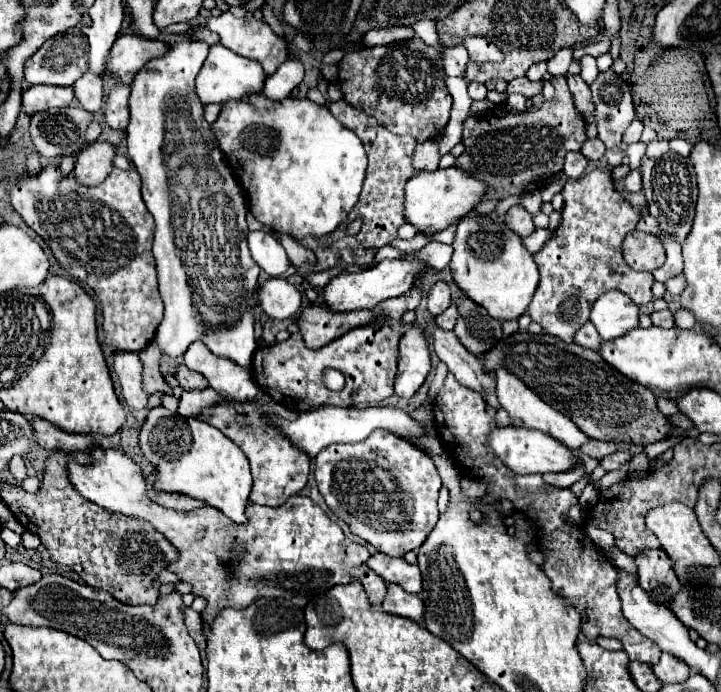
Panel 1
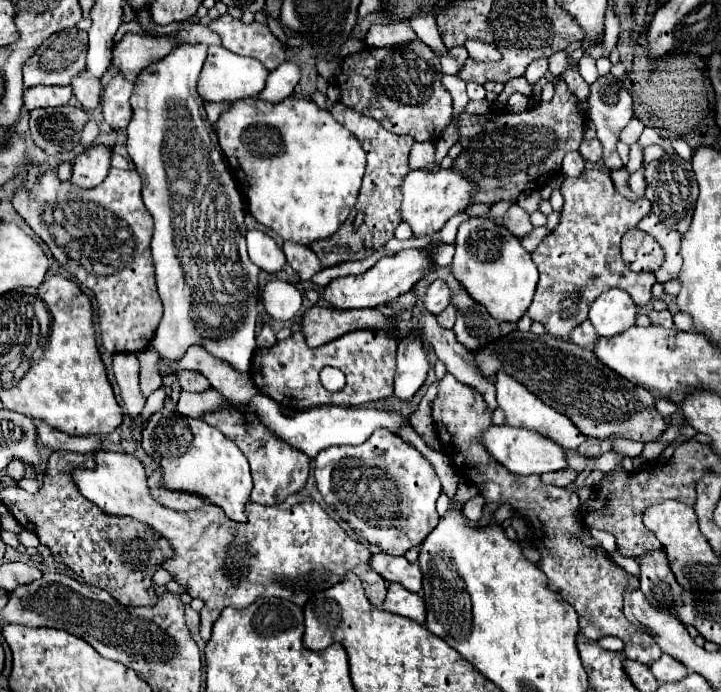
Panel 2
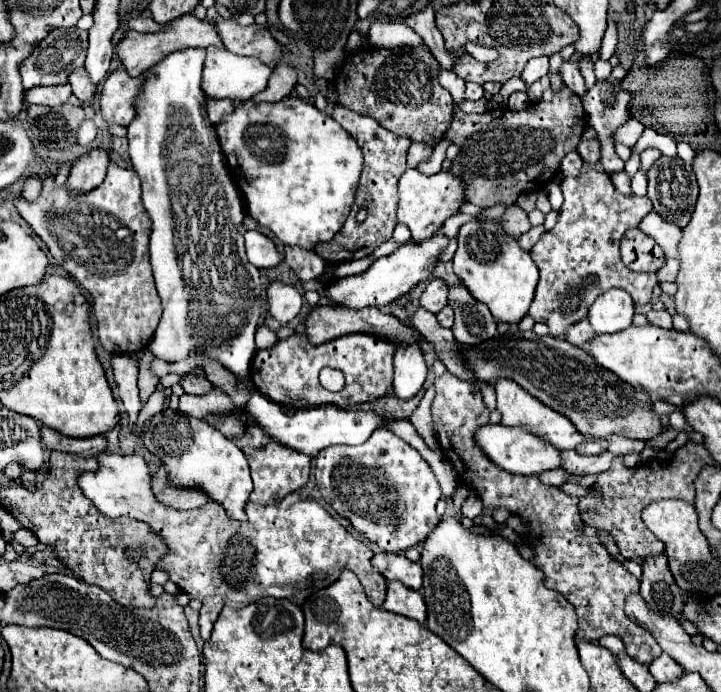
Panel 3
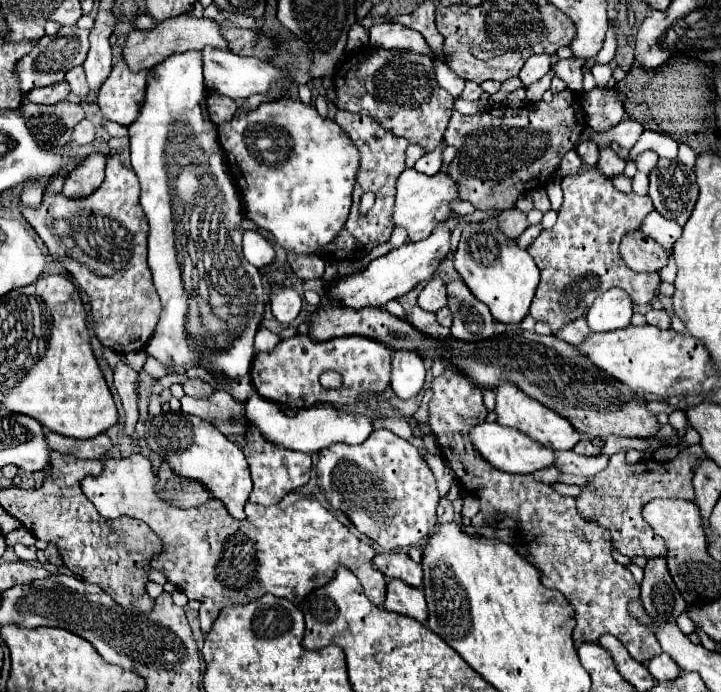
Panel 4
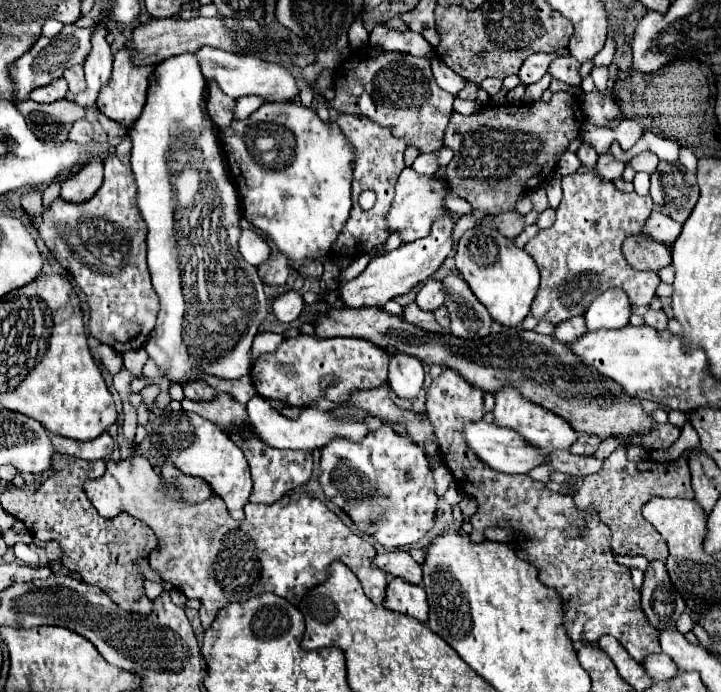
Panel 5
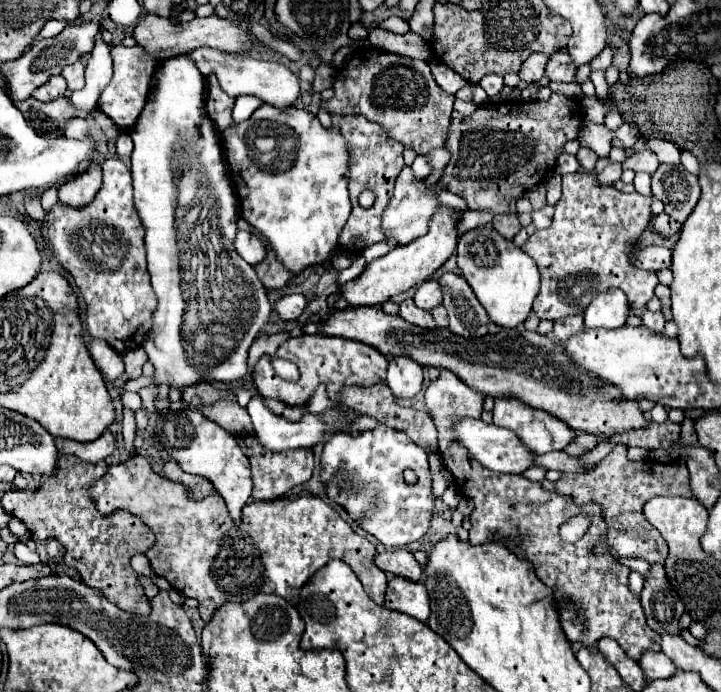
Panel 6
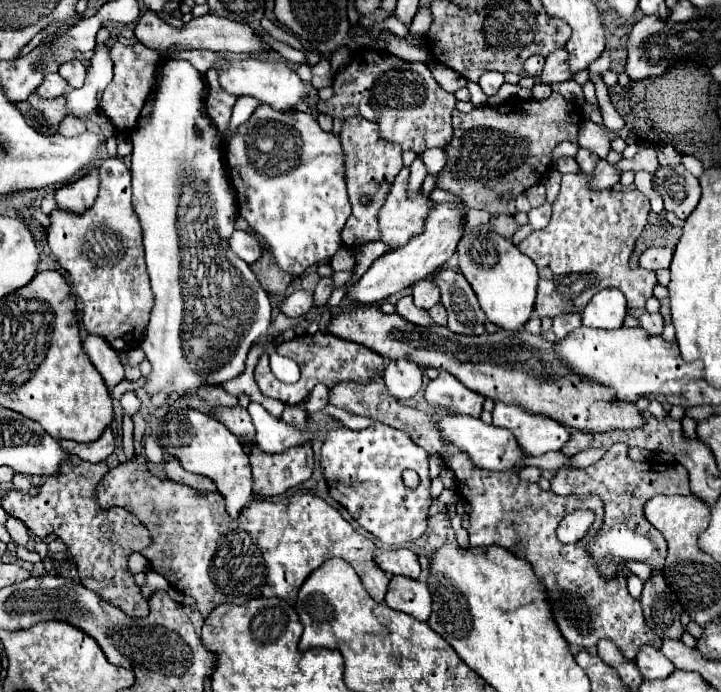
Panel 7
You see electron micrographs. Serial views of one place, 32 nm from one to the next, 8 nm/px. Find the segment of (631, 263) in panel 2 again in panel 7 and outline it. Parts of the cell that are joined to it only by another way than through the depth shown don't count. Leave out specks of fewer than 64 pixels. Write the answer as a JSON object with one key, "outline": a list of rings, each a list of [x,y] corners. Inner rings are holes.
{"outline":[[[648,246],[642,254],[640,254],[640,266],[646,270],[660,270],[660,268],[668,268],[670,260],[672,260],[674,250],[672,248],[664,248],[664,246]]]}

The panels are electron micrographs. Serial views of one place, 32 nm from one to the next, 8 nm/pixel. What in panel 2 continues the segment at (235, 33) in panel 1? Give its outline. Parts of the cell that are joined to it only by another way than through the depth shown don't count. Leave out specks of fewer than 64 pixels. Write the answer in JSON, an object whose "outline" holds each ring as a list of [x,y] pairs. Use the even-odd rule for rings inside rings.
{"outline":[[[230,14],[210,22],[210,28],[220,34],[222,46],[240,56],[258,58],[266,68],[274,70],[284,62],[284,46],[272,36],[266,24],[242,24]]]}

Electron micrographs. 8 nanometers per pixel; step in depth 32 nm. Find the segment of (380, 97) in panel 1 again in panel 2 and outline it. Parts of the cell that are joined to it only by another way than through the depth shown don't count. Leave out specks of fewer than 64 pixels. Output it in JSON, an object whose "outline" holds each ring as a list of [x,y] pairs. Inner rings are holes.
{"outline":[[[412,42],[394,48],[362,48],[356,54],[348,54],[336,84],[342,104],[376,118],[392,134],[406,134],[416,142],[438,142],[440,134],[452,122],[452,96],[440,78],[438,56],[426,44]]]}

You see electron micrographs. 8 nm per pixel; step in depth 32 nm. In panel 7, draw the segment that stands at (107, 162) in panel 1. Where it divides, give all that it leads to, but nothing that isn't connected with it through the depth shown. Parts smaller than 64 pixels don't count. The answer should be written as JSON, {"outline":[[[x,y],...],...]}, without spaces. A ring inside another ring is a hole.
{"outline":[[[92,172],[56,192],[56,208],[64,212],[82,214],[92,208],[98,196],[98,172]]]}

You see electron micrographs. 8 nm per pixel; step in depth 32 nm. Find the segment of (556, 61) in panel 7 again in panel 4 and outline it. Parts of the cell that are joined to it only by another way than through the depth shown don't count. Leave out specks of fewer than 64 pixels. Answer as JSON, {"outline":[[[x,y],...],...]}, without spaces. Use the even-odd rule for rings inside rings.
{"outline":[[[576,58],[558,60],[550,70],[554,76],[562,78],[570,90],[582,92],[582,62],[580,60],[576,60]]]}

